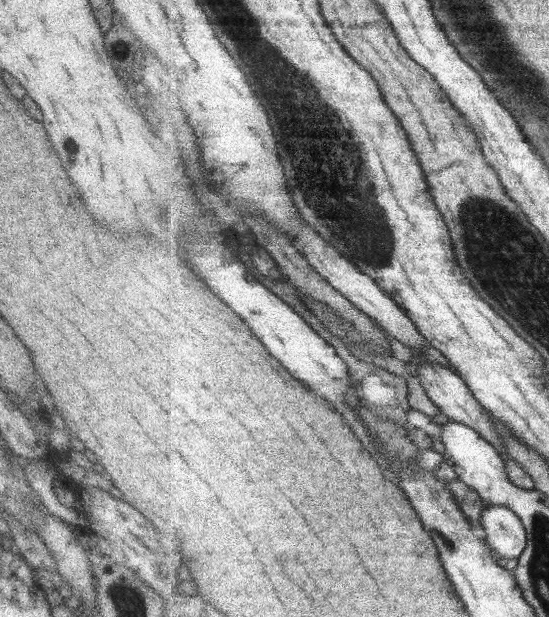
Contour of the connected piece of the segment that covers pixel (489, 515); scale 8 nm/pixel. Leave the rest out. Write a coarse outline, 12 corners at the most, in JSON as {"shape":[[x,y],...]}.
{"shape":[[486,504],[485,541],[498,558],[518,559],[529,542],[512,509]]}

